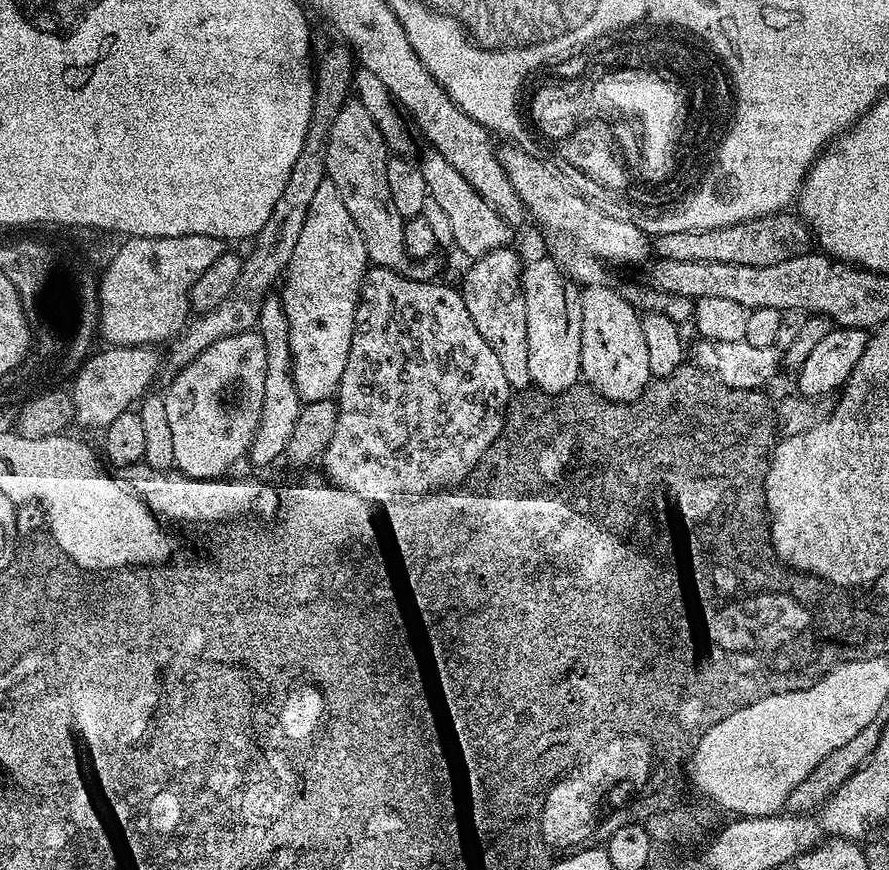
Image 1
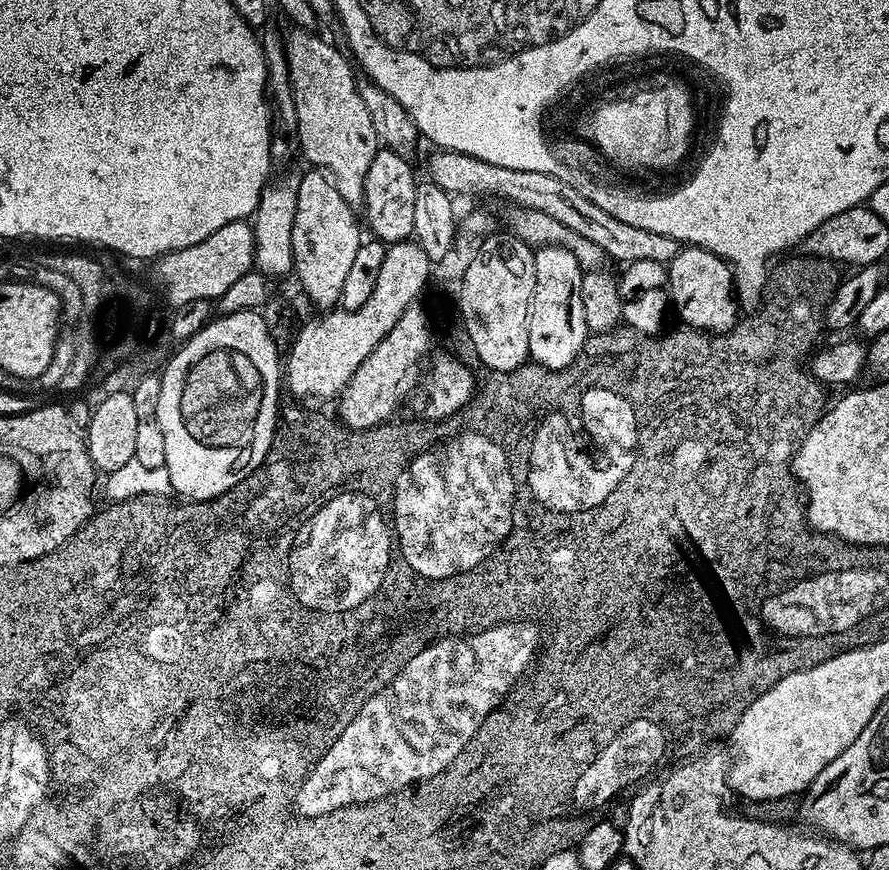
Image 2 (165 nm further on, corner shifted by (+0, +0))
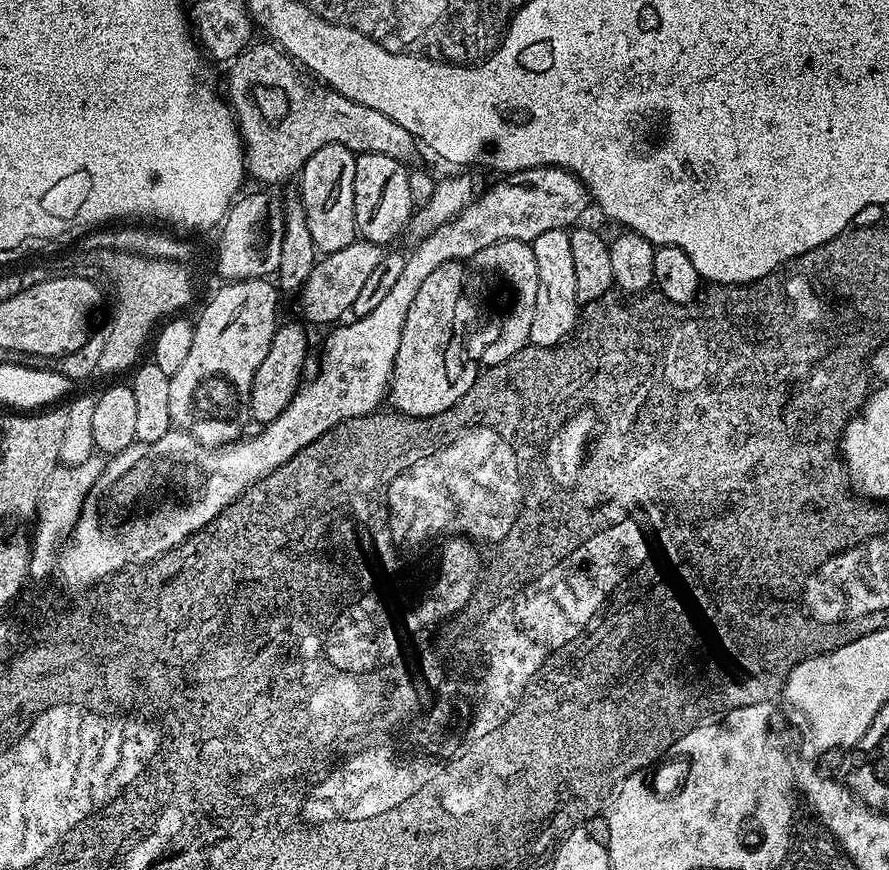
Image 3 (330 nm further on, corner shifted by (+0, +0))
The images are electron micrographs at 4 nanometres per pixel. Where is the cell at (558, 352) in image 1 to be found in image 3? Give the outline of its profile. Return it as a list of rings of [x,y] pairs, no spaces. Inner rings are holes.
[[[565,229],[546,230],[531,240],[534,262],[538,262],[538,302],[534,310],[534,326],[530,326],[530,341],[538,346],[554,346],[573,335],[582,307],[574,294],[574,261],[570,251],[570,238]]]

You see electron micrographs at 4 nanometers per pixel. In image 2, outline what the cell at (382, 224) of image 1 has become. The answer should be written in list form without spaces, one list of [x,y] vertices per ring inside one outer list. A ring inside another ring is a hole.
[[[293,27],[291,31],[292,33],[284,40],[284,54],[288,59],[288,73],[296,107],[296,139],[299,155],[304,155],[312,163],[309,165],[313,169],[327,175],[338,190],[338,194],[342,194],[344,201],[353,210],[363,209],[366,204],[364,175],[366,170],[370,170],[370,162],[374,162],[378,141],[374,122],[370,122],[370,110],[366,110],[366,102],[362,102],[357,77],[352,77],[353,61],[343,51],[340,53],[330,41],[315,36],[317,34],[315,31],[300,27]]]

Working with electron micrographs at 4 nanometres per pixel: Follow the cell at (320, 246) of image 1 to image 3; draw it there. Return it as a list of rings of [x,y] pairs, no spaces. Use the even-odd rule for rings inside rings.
[[[327,144],[322,150],[314,150],[311,158],[298,173],[300,201],[306,210],[306,226],[310,226],[310,238],[314,238],[317,253],[327,254],[342,250],[358,239],[354,218],[354,166],[357,153],[346,150],[341,144]]]

